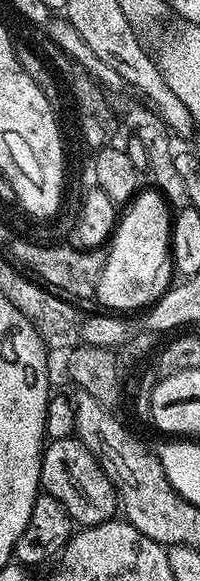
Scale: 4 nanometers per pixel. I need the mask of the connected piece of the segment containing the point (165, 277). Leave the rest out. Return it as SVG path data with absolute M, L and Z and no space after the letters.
M158 191L137 192L136 196L123 206L116 222L116 232L107 246L105 266L97 281L95 300L100 300L108 311L140 309L144 311L159 301L165 290L173 284L174 270L170 252L170 234L173 214L170 206Z

